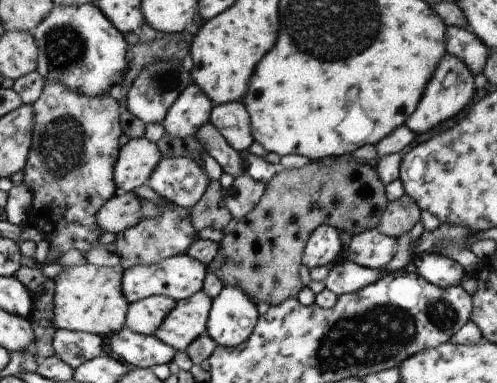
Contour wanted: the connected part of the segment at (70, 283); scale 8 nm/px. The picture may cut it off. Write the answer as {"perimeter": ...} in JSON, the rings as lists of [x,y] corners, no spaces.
{"perimeter":[[[83,265],[65,266],[53,281],[53,321],[55,328],[76,332],[87,332],[95,335],[117,333],[124,327],[124,315],[129,303],[121,293],[122,267]]]}

